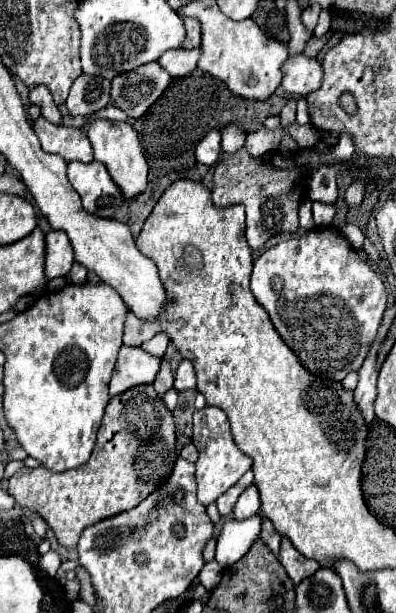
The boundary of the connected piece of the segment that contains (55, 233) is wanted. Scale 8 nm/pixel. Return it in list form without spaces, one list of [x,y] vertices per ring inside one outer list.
[[[51,230],[45,234],[45,278],[53,280],[65,276],[75,262],[73,248],[67,234],[61,230]]]

